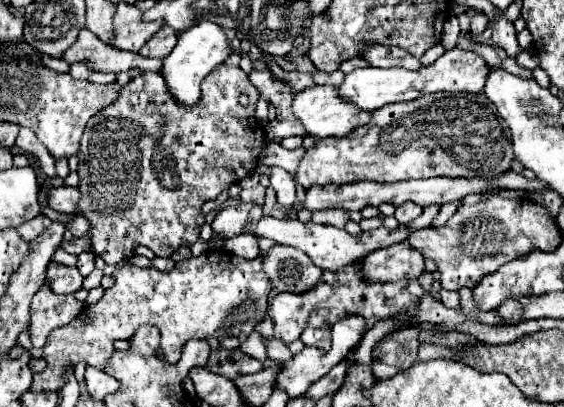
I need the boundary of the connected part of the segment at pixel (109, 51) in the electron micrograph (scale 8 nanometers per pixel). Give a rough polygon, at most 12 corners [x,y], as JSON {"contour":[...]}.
{"contour":[[89,28],[63,60],[95,72],[160,71],[163,59],[115,50]]}

